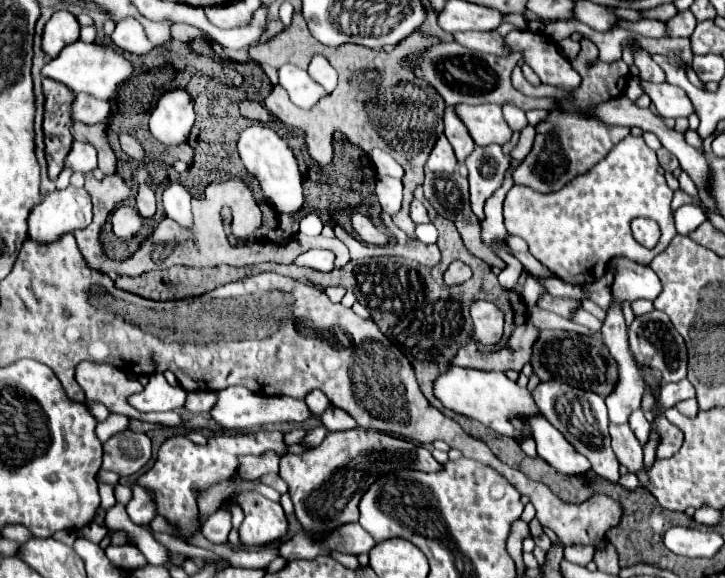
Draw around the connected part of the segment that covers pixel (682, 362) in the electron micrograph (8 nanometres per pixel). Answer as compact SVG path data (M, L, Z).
M650 311L646 315L636 317L634 323L628 327L628 345L630 345L630 351L634 353L636 361L660 369L666 383L680 381L686 377L686 367L688 367L686 343L664 313Z

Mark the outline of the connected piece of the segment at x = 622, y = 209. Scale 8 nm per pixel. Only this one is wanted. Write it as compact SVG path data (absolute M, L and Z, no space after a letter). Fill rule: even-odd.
M628 135L624 137L598 165L594 165L586 175L580 175L576 179L572 179L566 187L562 187L556 193L536 193L528 187L512 187L506 193L504 199L504 227L508 233L522 237L528 247L530 253L542 263L546 265L550 271L554 271L560 279L564 279L566 283L590 283L596 279L598 267L596 263L602 261L602 275L606 273L606 265L614 255L624 255L636 263L650 263L676 235L674 229L674 217L670 213L670 203L672 203L672 191L666 185L664 175L658 173L658 157L656 151L652 151L642 137L634 137ZM636 217L648 217L654 219L660 229L662 229L662 237L658 241L658 245L654 249L646 249L644 245L640 245L630 231L630 223Z

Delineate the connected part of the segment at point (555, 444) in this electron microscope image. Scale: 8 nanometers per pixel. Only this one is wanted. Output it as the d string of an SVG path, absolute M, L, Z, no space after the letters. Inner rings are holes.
M546 417L530 419L530 427L538 447L538 455L548 461L548 465L552 465L558 473L574 475L586 473L590 469L588 459L576 453L576 449L564 439L564 435L546 421Z

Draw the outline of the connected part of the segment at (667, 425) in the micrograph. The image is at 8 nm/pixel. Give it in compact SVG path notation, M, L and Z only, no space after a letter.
M654 407L654 423L652 425L660 437L658 447L656 447L656 459L672 457L682 447L684 433L676 425L672 425L658 407Z

